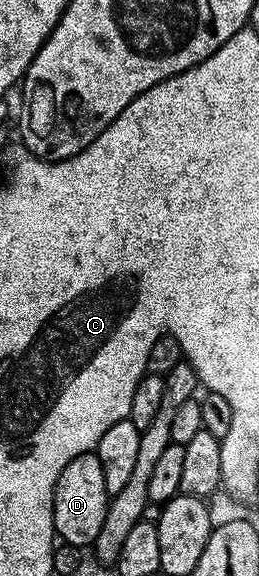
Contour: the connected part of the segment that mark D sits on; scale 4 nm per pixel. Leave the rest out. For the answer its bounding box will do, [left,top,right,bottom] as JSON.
[54,452,110,547]

